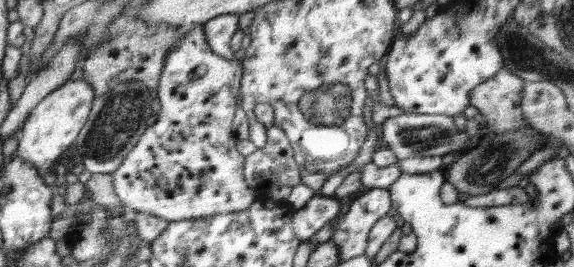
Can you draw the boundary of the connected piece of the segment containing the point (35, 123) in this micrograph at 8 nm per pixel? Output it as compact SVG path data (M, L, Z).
M79 79L64 84L62 88L48 94L31 110L21 126L22 132L19 133L16 151L19 157L43 170L56 165L58 156L77 140L78 133L91 111L95 99L94 90L90 83L84 81L84 79Z

